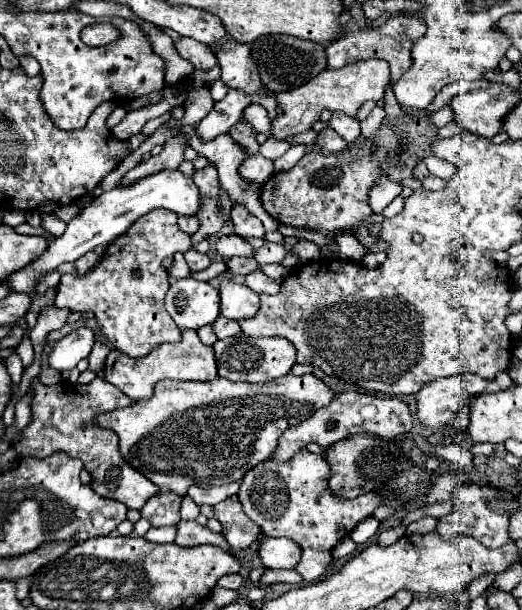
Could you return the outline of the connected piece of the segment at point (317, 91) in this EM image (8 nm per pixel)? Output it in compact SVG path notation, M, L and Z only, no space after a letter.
M383 59L357 61L355 65L347 65L347 67L337 69L337 71L325 69L323 73L313 77L309 83L297 87L293 91L277 95L279 97L279 107L283 109L283 115L277 117L271 123L271 133L273 133L275 139L285 139L287 135L303 133L319 121L319 115L325 109L355 115L365 101L383 99L387 85L391 85L391 77L389 77L389 65Z

